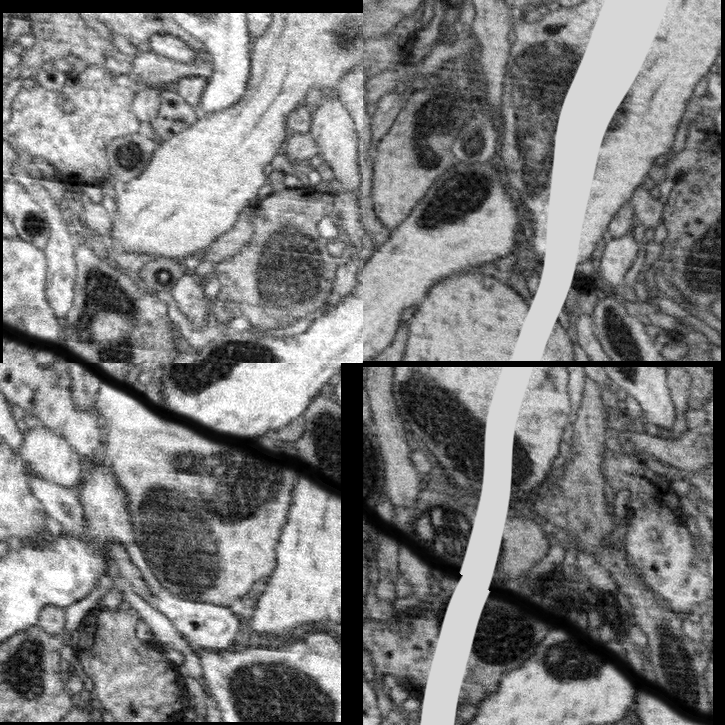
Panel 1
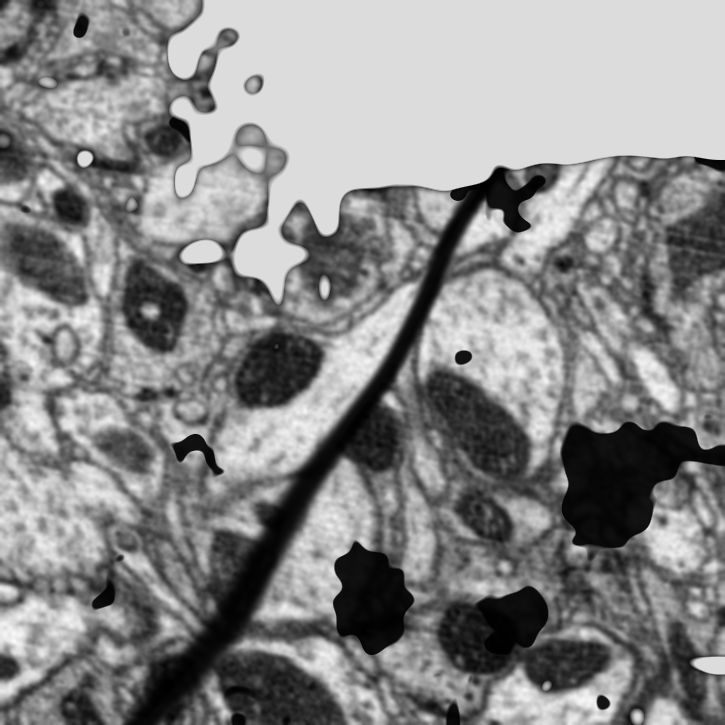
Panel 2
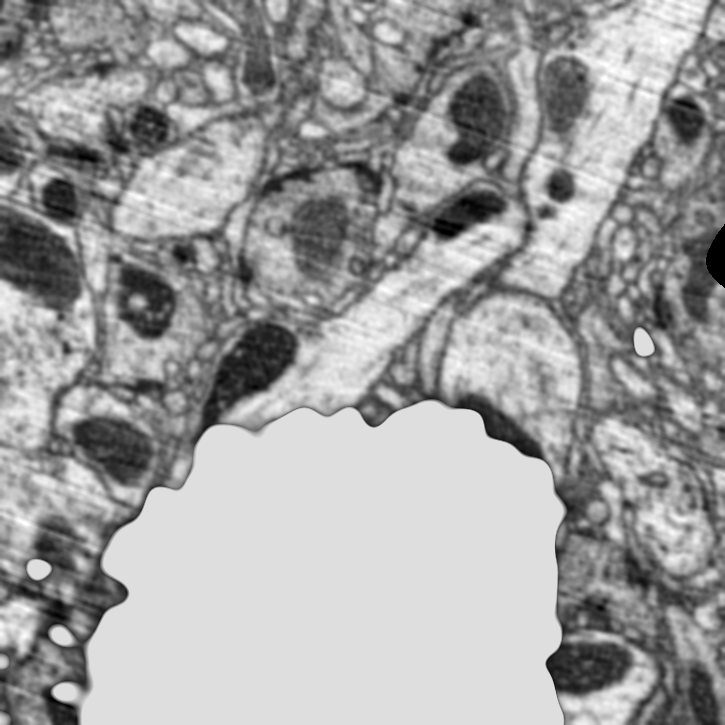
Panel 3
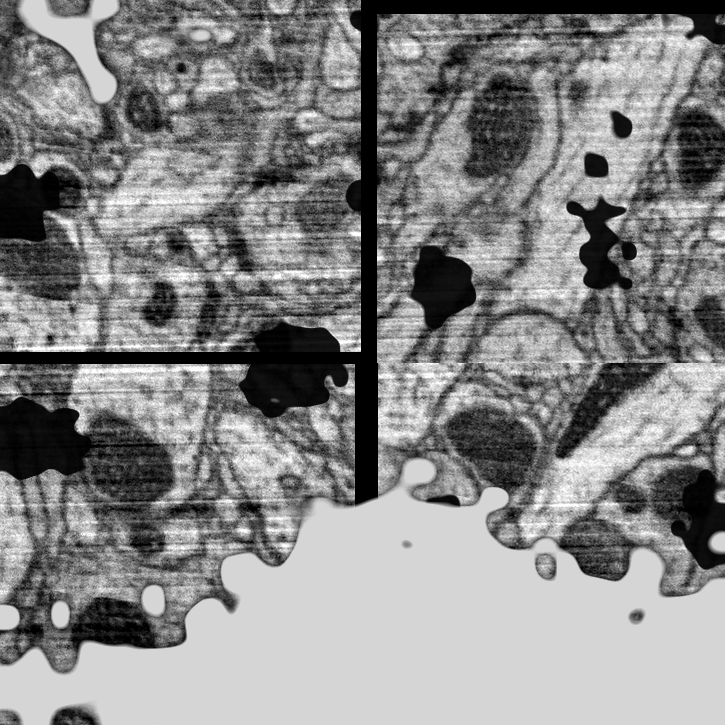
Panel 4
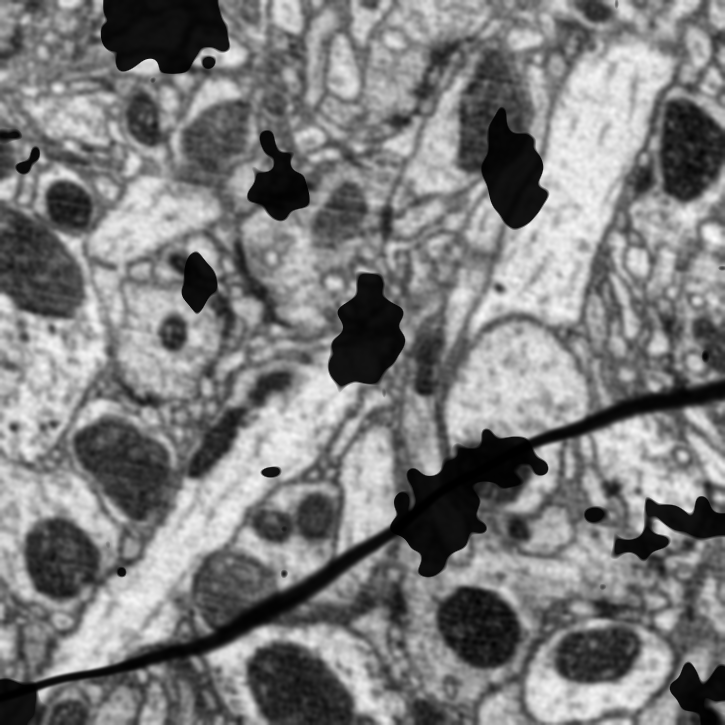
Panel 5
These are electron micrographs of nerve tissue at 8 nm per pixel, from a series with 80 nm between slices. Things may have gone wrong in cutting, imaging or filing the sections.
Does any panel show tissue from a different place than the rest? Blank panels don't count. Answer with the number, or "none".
none

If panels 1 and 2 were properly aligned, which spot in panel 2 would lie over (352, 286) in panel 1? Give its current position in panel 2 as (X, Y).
(394, 283)

